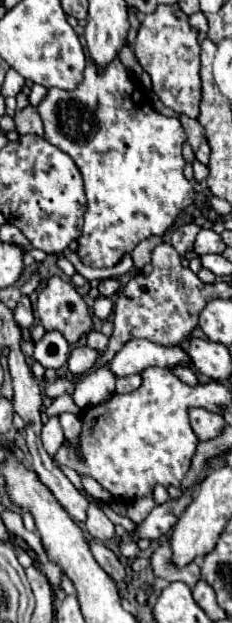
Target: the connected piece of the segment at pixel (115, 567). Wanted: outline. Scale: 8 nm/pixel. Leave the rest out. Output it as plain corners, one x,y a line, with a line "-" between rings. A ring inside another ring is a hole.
91,543
89,547
91,547
91,553
93,553
95,561
103,567
105,573
109,573
117,583
125,581
125,567
121,565
117,555
109,547
105,547
101,543

